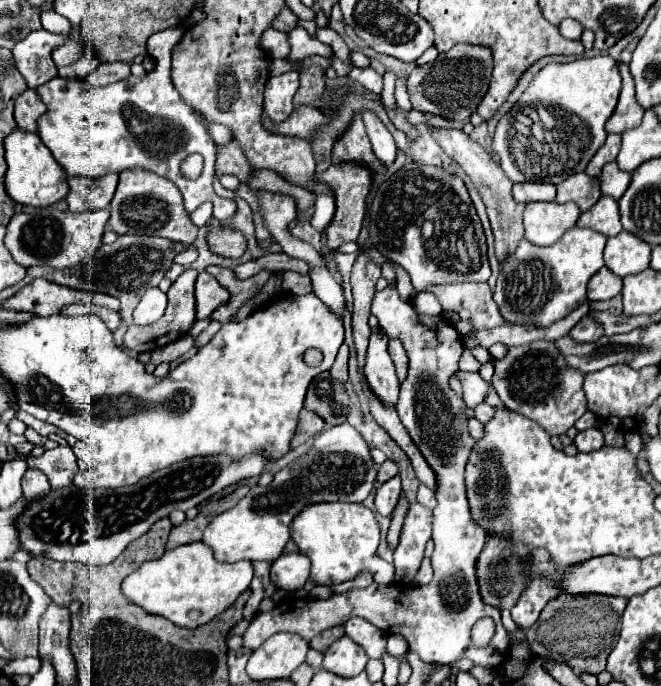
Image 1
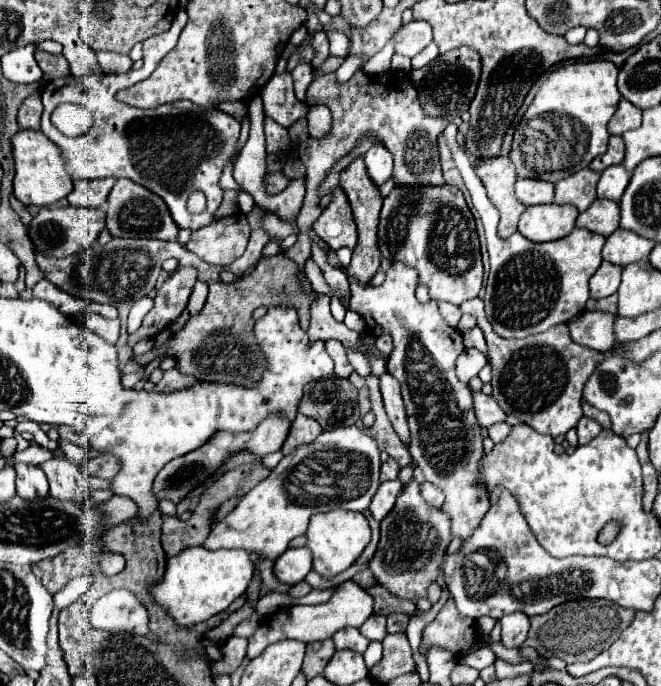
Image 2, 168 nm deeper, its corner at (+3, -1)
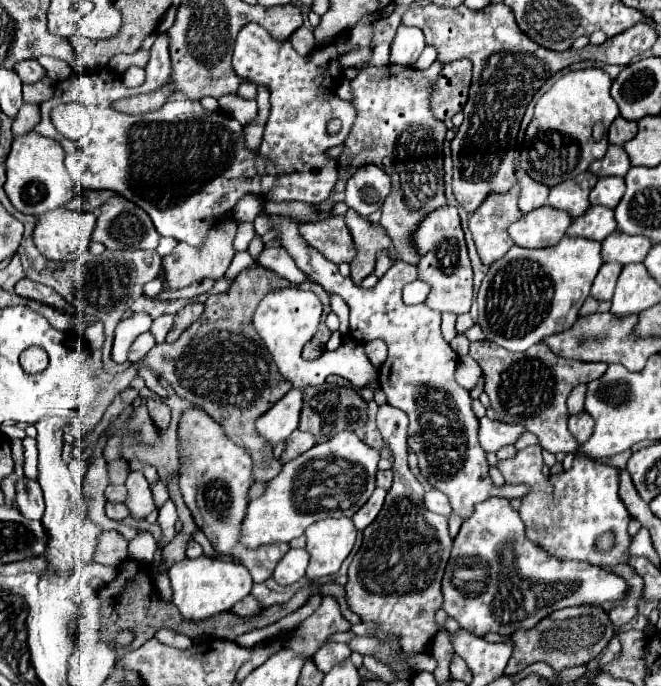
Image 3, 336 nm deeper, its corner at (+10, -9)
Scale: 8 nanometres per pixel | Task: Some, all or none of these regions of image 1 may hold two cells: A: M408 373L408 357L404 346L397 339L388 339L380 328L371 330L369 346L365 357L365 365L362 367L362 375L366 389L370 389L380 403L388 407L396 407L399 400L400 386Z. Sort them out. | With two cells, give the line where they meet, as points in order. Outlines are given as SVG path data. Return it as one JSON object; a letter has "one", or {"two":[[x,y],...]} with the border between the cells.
{"A":{"two":[[388,339],[386,346],[387,354],[393,363],[400,383]]}}

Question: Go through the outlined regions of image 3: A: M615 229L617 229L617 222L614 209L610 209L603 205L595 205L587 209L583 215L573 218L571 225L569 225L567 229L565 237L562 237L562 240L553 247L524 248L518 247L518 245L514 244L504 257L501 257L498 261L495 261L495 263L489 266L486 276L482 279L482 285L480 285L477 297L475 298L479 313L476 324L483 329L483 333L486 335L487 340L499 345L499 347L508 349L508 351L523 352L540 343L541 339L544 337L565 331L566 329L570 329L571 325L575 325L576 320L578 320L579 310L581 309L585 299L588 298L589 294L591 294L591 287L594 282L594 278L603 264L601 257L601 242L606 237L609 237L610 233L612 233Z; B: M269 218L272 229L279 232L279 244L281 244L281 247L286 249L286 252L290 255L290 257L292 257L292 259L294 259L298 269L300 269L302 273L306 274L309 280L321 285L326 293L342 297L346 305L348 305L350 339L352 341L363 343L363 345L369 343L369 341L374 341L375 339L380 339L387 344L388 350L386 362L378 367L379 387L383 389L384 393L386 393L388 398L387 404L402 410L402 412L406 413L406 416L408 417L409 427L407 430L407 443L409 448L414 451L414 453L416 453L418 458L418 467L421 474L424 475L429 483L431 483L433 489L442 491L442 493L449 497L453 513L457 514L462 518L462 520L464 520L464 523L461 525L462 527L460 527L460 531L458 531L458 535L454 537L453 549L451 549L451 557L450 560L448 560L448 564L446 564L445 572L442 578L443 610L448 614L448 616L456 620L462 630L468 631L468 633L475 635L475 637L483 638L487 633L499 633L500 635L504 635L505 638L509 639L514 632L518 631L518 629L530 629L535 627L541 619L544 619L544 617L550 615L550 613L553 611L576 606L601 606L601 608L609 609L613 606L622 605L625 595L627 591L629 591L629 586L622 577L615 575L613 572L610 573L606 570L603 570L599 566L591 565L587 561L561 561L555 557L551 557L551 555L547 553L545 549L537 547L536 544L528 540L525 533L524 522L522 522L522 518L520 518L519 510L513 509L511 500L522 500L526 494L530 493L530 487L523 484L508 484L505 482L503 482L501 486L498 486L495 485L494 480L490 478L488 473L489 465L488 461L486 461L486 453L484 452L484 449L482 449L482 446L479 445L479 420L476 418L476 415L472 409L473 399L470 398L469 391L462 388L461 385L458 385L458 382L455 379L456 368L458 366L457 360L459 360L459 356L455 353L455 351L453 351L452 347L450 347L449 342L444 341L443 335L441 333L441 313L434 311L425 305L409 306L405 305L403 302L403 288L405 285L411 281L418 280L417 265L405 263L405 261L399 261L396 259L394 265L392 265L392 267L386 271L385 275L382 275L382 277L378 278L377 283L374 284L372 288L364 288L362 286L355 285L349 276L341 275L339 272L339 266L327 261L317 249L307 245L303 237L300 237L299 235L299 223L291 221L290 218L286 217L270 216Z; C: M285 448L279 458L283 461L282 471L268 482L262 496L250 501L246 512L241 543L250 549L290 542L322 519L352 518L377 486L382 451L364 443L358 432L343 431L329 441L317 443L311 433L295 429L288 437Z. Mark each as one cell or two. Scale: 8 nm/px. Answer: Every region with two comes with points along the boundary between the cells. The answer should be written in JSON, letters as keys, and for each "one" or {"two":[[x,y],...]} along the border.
{"A":{"two":[[566,235],[591,238],[600,242]]},"B":{"two":[[510,500],[498,495],[490,496],[479,501],[473,507],[471,514],[464,520]]},"C":{"two":[[317,443],[300,454],[283,464]]}}

